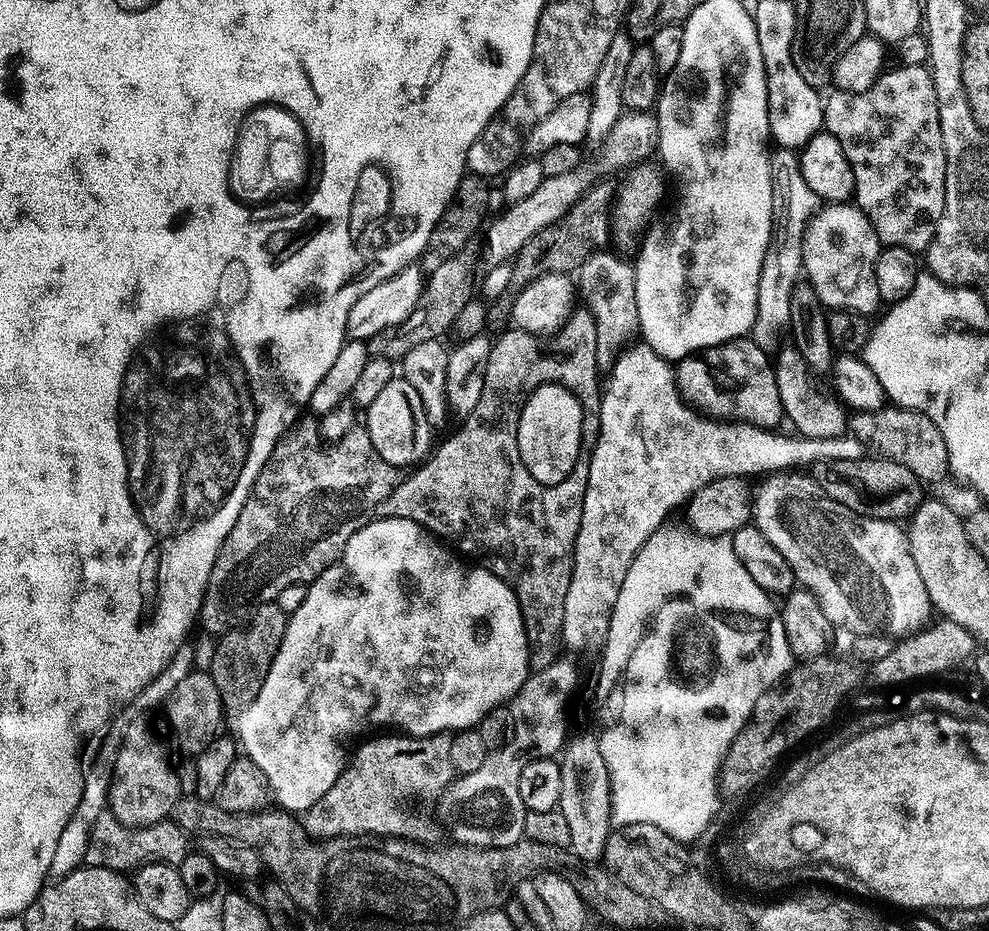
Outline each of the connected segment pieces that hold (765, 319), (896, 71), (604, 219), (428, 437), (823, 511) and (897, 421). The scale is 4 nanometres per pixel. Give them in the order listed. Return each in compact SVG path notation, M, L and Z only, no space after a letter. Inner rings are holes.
M780 150L775 153L772 166L772 240L766 250L766 258L762 262L762 270L758 278L758 302L756 303L756 323L761 327L770 324L790 321L790 298L792 289L796 287L802 276L802 242L806 234L806 226L812 215L818 211L818 198L800 173L800 162L797 153L792 150Z
M923 63L920 64L904 64L901 68L889 67L880 73L879 78L874 82L874 86L870 86L870 90L862 90L861 92L829 91L827 93L829 96L826 96L824 100L823 127L823 131L829 132L834 138L838 138L838 146L842 146L842 150L850 162L854 174L854 186L856 187L854 203L857 208L862 210L862 214L866 214L870 226L874 226L881 245L890 248L902 246L914 254L927 253L930 242L936 237L936 227L942 218L942 210L944 209L944 178L946 176L946 150L942 146L942 122L938 122L938 100L934 94L932 73Z
M600 180L592 189L581 191L570 210L558 222L546 226L535 234L524 249L514 258L513 278L517 285L523 286L535 276L546 272L575 273L586 262L590 254L601 251L612 236L614 221L614 201L618 188L608 180Z
M395 378L386 383L378 398L366 407L366 414L370 442L374 442L374 450L378 450L378 454L382 454L382 458L390 462L390 466L398 470L411 469L433 451L433 425L428 423L422 398L418 398L418 390L414 390L414 386L410 386L408 380Z
M800 470L773 472L759 483L756 493L754 490L750 496L751 519L756 528L770 538L770 546L790 562L797 581L816 595L826 617L837 629L845 628L856 636L887 630L891 637L903 638L920 631L933 619L934 609L926 594L922 574L918 574L918 566L914 566L907 531L897 521L863 516L861 512L850 510L850 506L830 498L811 475Z
M885 406L865 412L856 410L848 416L847 431L869 449L877 448L880 451L877 453L883 457L906 465L921 482L928 483L929 480L930 483L936 484L943 476L949 475L946 442L938 426L934 426L934 422L930 422L930 418L920 412L911 412L909 408L899 406Z

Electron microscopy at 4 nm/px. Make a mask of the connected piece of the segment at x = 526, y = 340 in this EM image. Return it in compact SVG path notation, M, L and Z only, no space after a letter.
M580 306L572 312L567 320L560 325L558 334L549 335L545 338L543 335L535 332L527 332L521 328L512 326L509 327L509 332L504 332L499 337L493 339L492 349L490 350L490 362L486 362L486 382L482 382L482 398L478 398L478 406L474 406L474 410L467 413L464 424L464 432L456 432L449 440L444 440L435 445L434 451L421 463L419 466L413 467L396 485L396 489L391 492L387 498L381 502L376 510L377 517L382 516L397 516L398 518L410 518L414 522L421 524L428 532L434 536L439 536L441 540L449 545L455 546L465 557L471 558L473 561L482 562L483 567L488 568L498 578L502 578L516 592L518 598L518 606L522 610L522 622L524 628L528 632L528 662L533 669L550 668L557 663L556 660L560 656L560 648L565 647L564 643L564 600L566 590L569 589L570 578L572 577L572 553L578 538L578 530L582 526L582 506L586 498L586 482L588 481L588 456L582 454L576 463L574 463L573 472L565 478L564 482L557 485L543 485L541 482L536 482L526 465L523 464L522 458L519 456L518 450L518 424L519 416L522 414L523 406L527 402L528 396L536 387L540 387L546 383L561 384L568 388L580 400L581 406L584 408L584 421L582 422L581 438L585 445L591 446L595 444L598 438L598 430L600 429L600 398L602 395L602 365L598 362L596 351L598 350L598 342L596 341L596 323L594 318L588 313L587 307Z

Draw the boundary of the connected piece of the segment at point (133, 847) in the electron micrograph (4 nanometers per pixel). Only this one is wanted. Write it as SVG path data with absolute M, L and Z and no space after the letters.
M105 810L102 814L98 814L98 822L94 822L94 830L88 835L84 864L90 868L105 868L106 870L114 870L121 874L135 873L136 869L147 864L171 864L179 866L189 854L190 845L188 843L190 843L188 833L183 832L171 818L159 820L157 824L151 824L150 826L131 828L122 822L118 822L118 818L114 818L112 811Z

